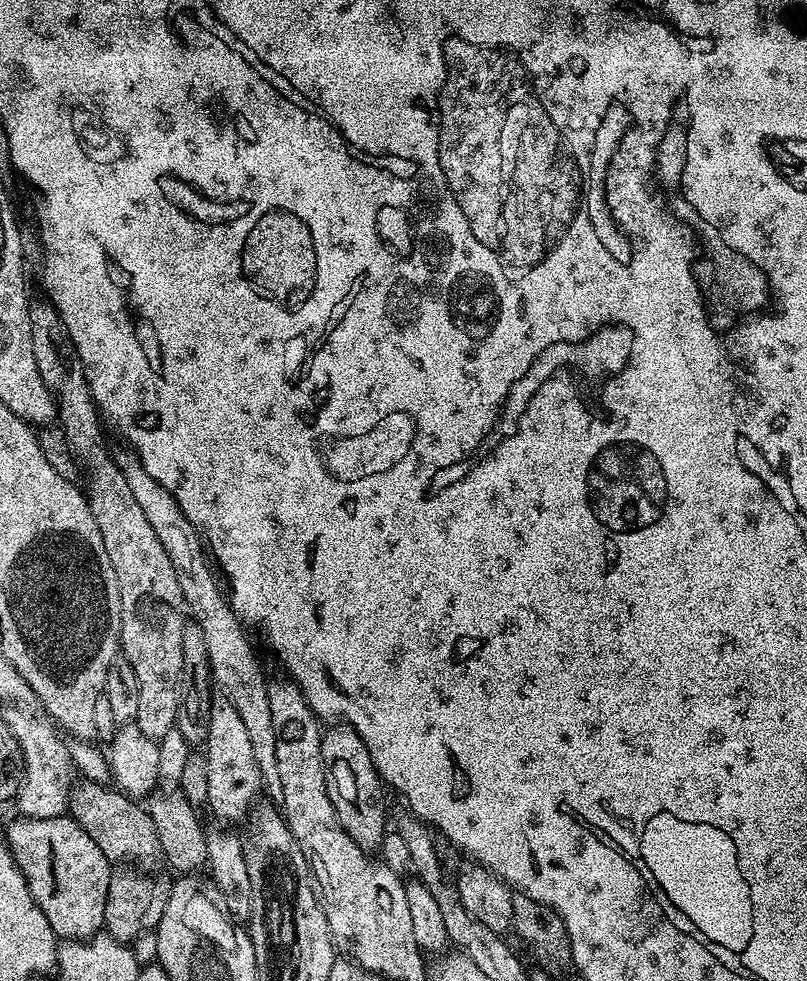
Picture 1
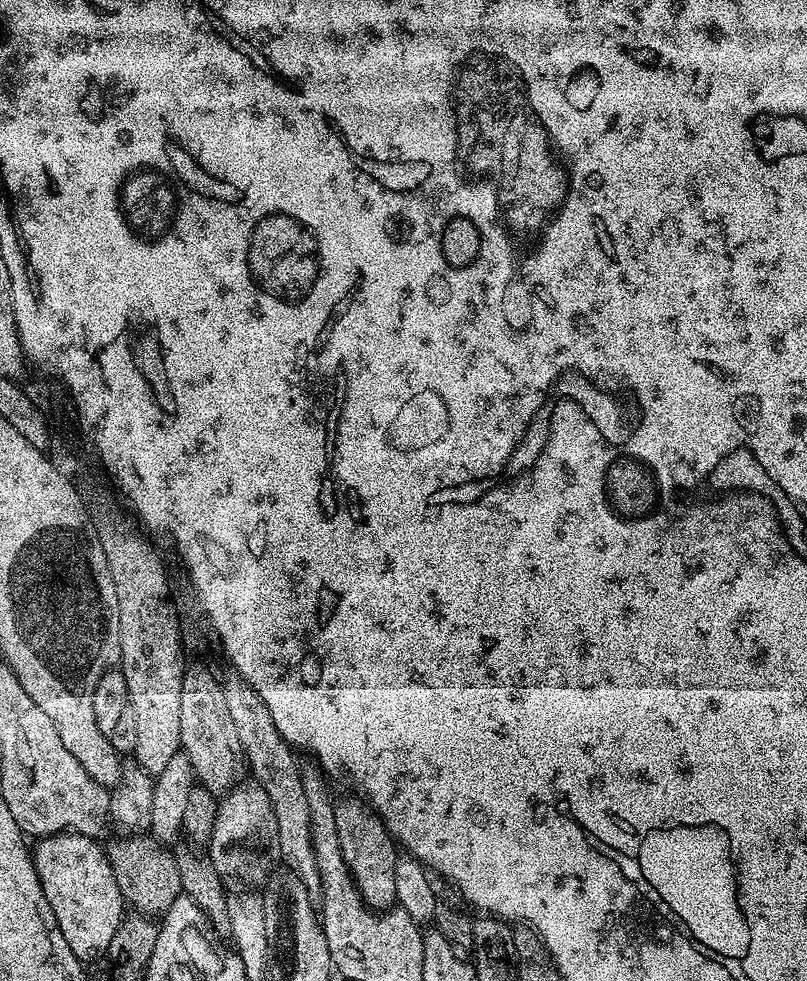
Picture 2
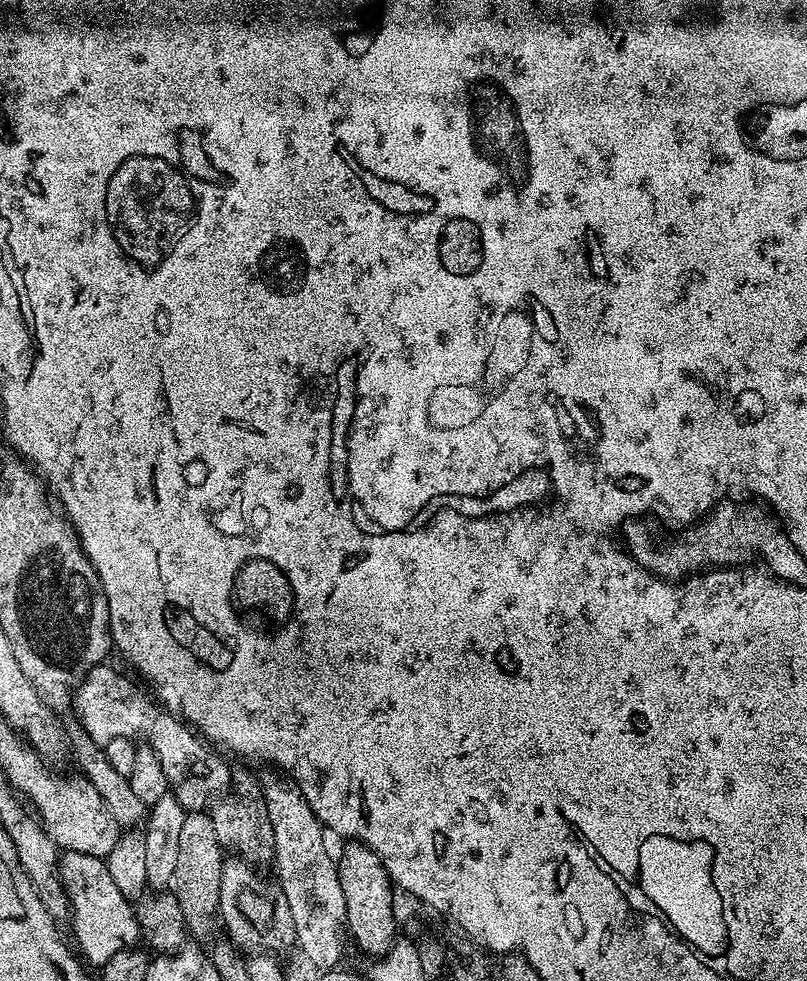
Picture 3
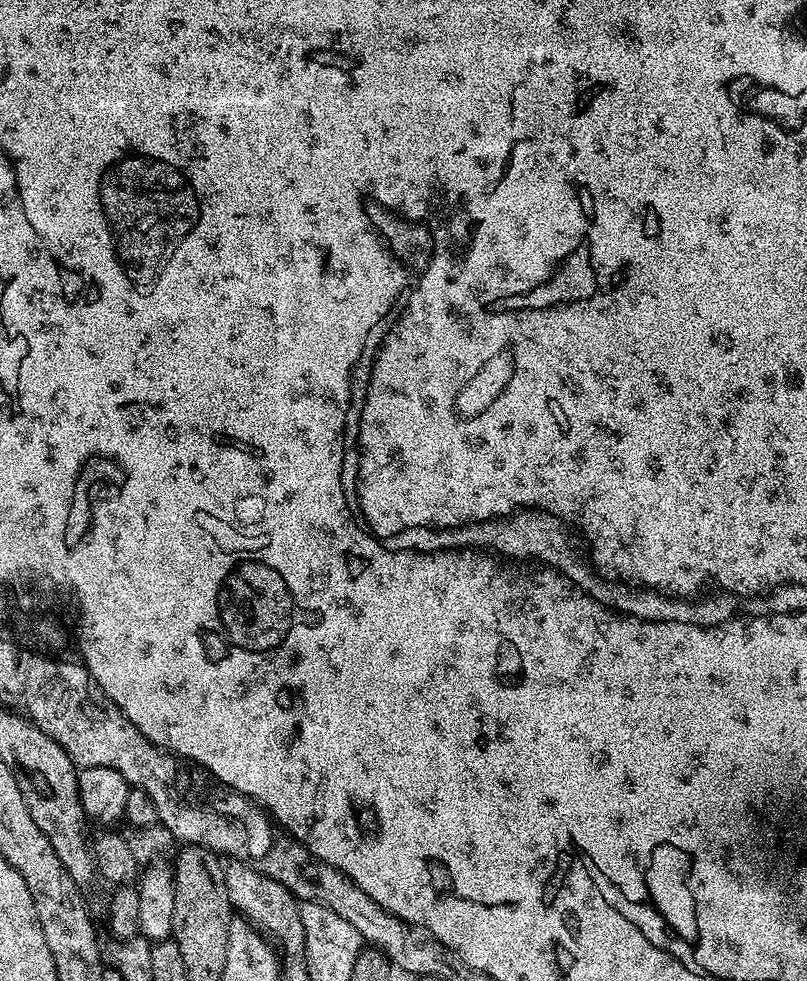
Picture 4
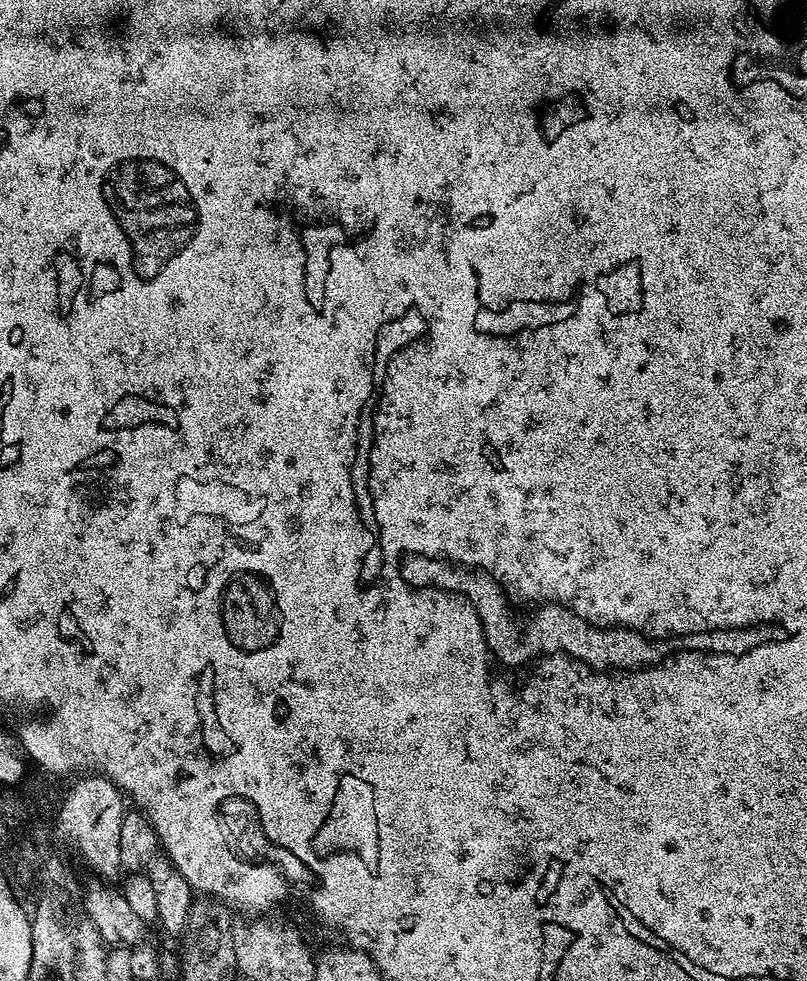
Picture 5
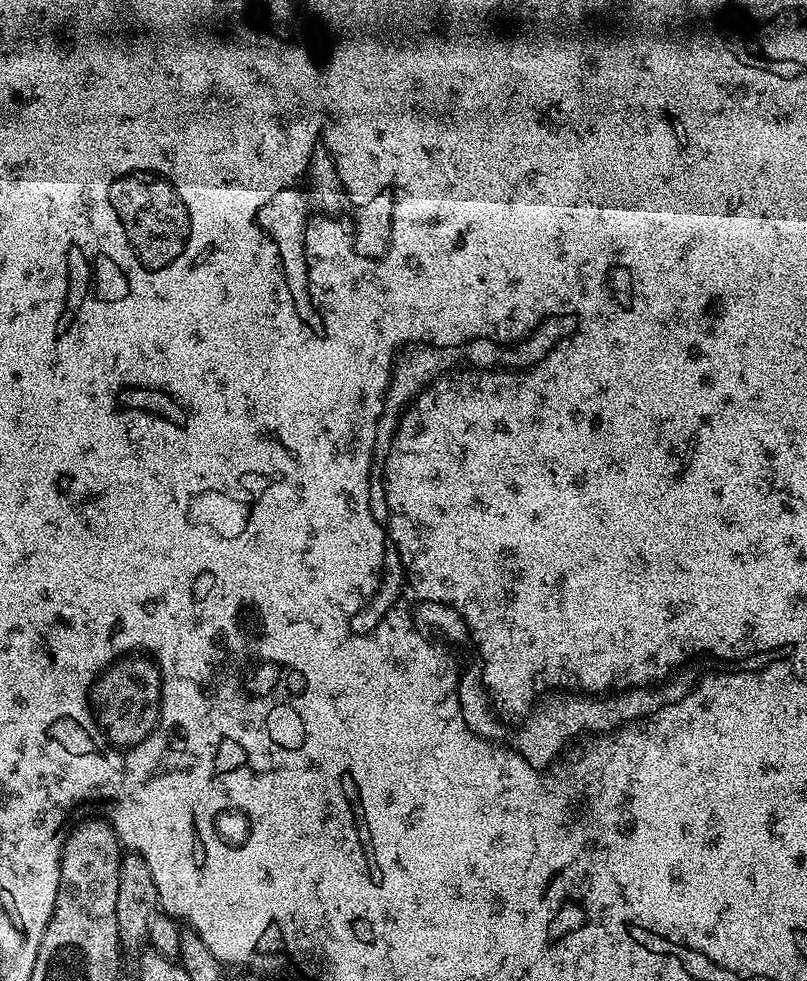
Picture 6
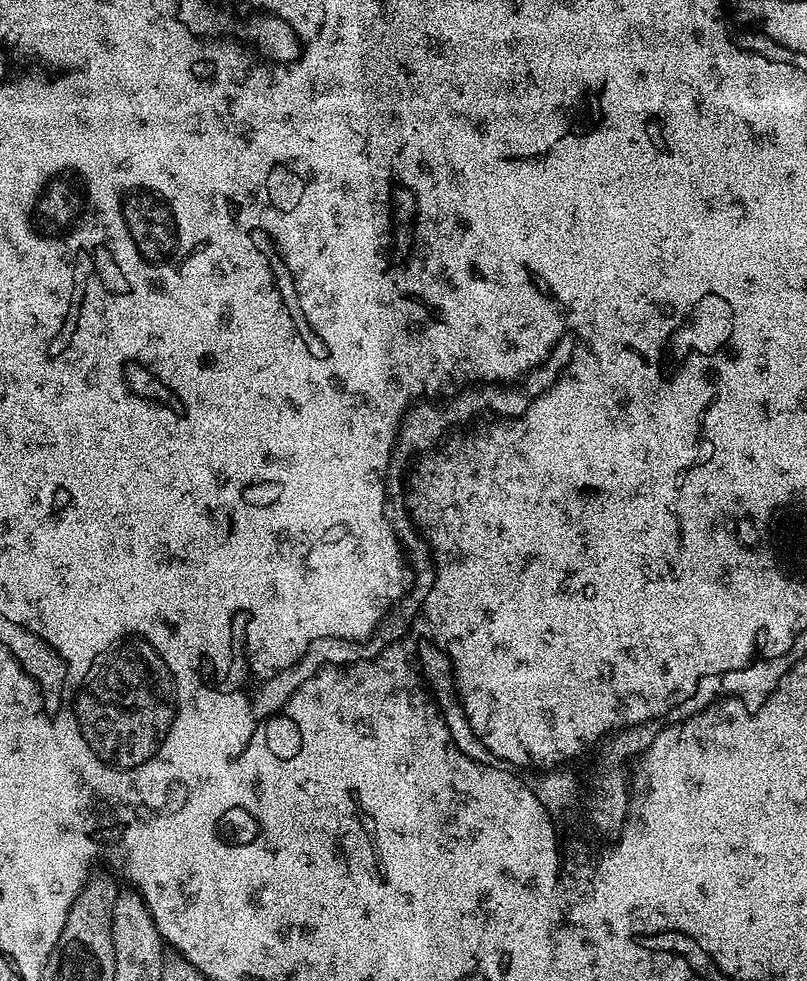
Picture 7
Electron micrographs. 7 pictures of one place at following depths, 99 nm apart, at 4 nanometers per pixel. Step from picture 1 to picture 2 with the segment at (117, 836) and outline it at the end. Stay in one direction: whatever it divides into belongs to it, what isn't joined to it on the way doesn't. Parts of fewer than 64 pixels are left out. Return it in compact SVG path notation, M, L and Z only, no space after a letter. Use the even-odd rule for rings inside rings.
M128 838L125 844L107 845L106 848L120 892L125 901L143 915L163 915L183 893L179 863L163 850L165 849L152 838Z

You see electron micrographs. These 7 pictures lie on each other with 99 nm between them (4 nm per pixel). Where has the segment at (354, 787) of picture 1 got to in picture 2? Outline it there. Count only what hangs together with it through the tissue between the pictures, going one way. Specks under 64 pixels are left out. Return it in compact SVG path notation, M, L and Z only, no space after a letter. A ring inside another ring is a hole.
M348 800L345 804L335 805L338 846L365 905L371 911L389 911L397 903L395 866L398 848L392 835L384 827L384 821L372 811L371 807L357 800Z

